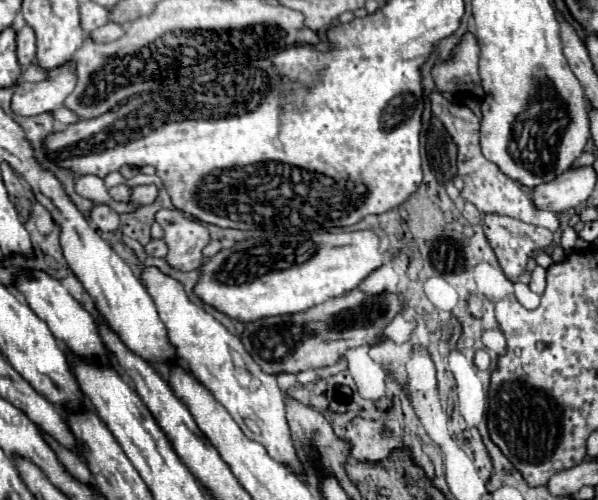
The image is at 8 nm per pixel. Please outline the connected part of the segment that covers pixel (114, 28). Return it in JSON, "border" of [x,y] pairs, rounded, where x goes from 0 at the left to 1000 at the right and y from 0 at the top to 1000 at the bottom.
{"border":[[[184,44],[184,48],[171,52],[171,56],[161,56],[161,60],[154,60],[147,68],[147,76],[161,80],[164,88],[171,88],[171,84],[191,84],[201,72],[207,72],[207,56],[201,48],[191,48],[191,44]]]}

